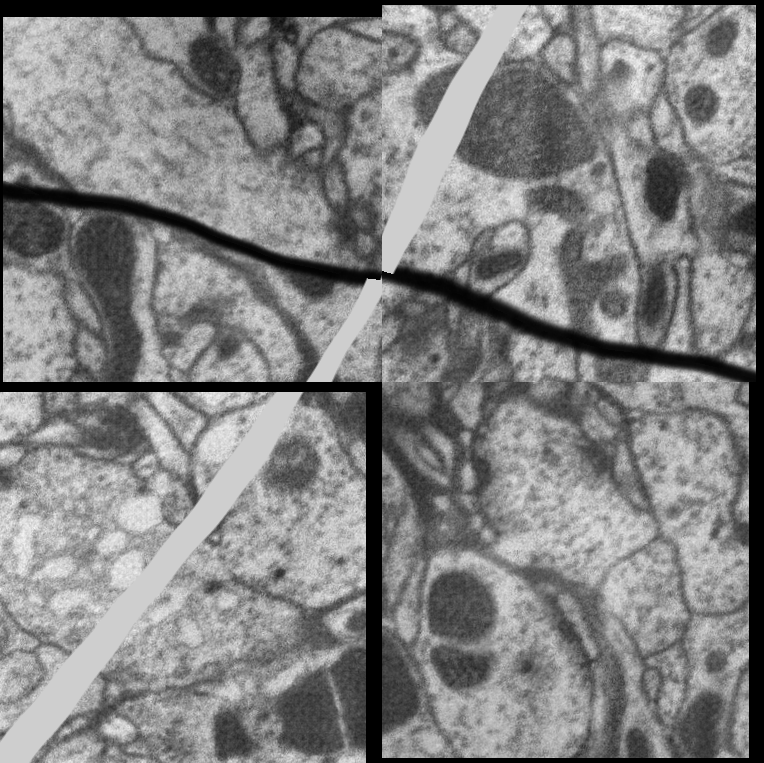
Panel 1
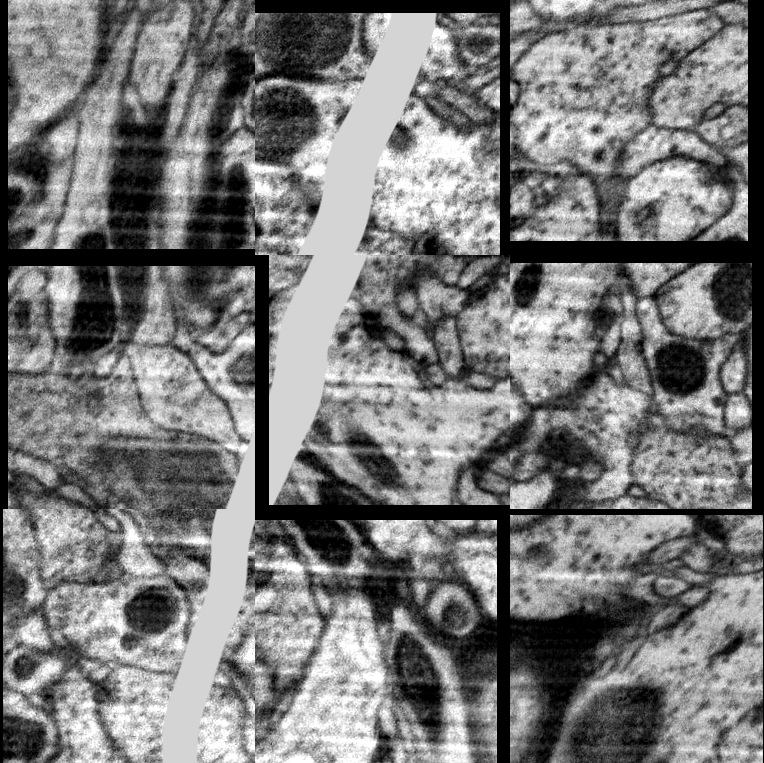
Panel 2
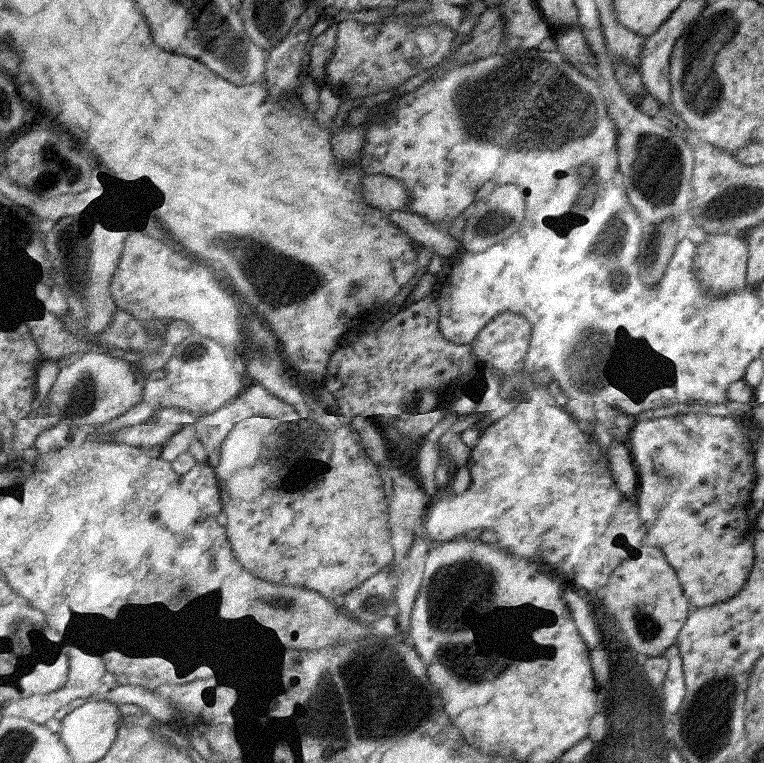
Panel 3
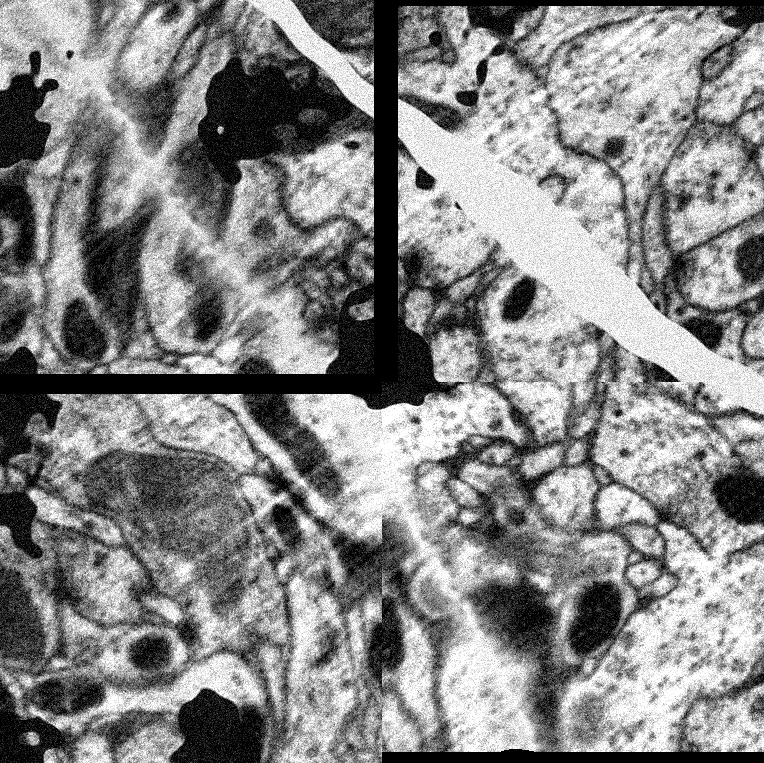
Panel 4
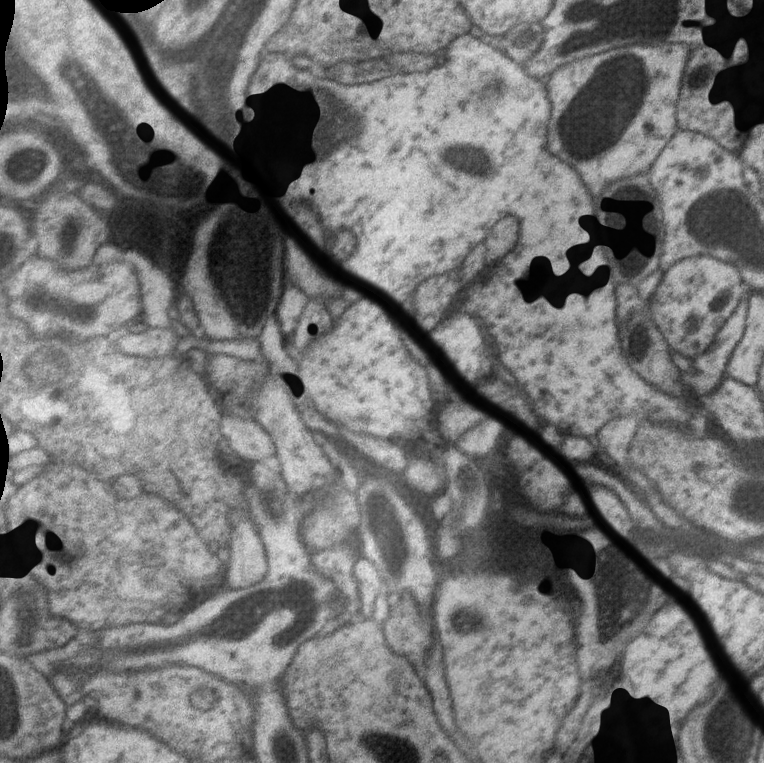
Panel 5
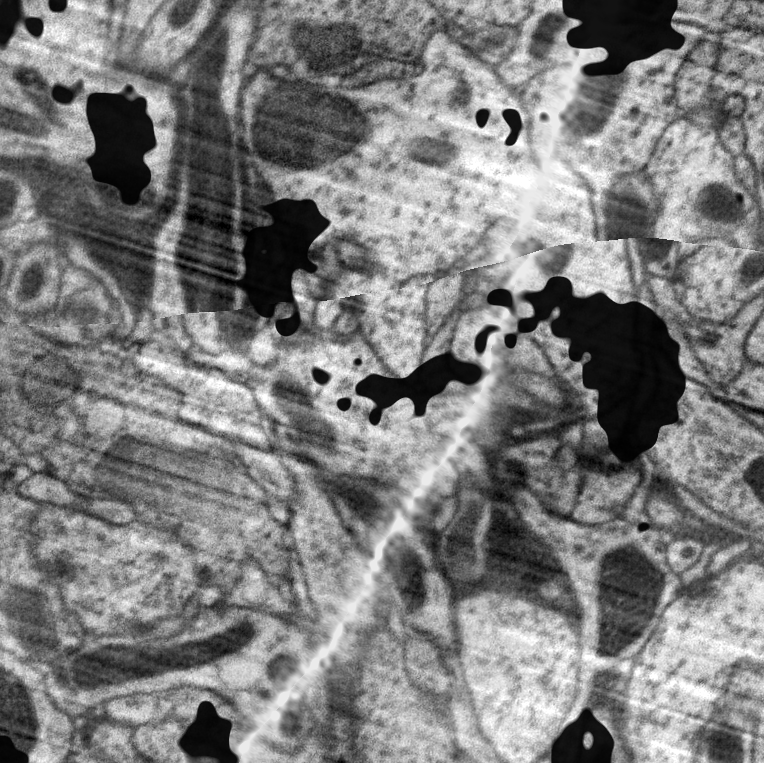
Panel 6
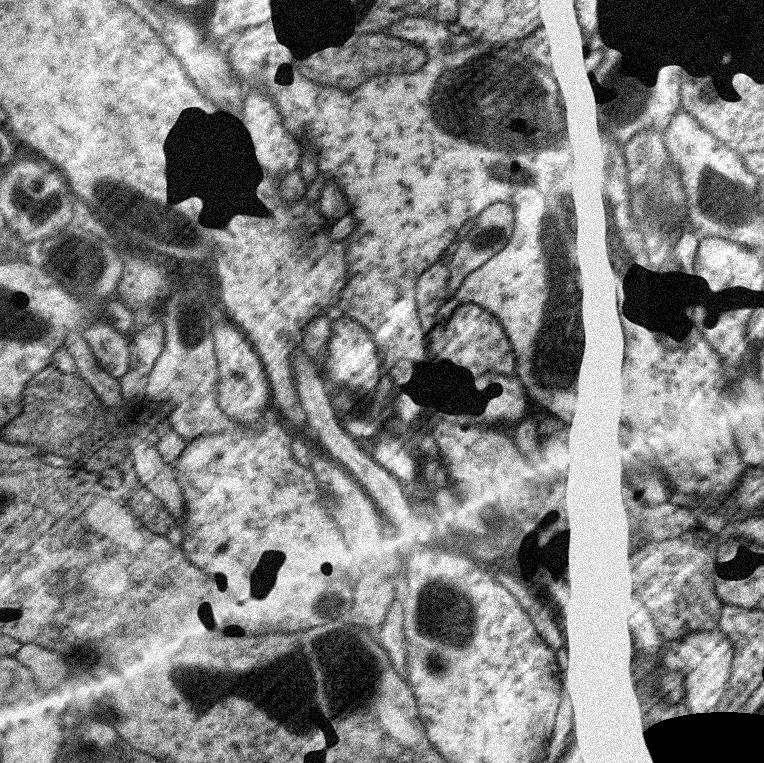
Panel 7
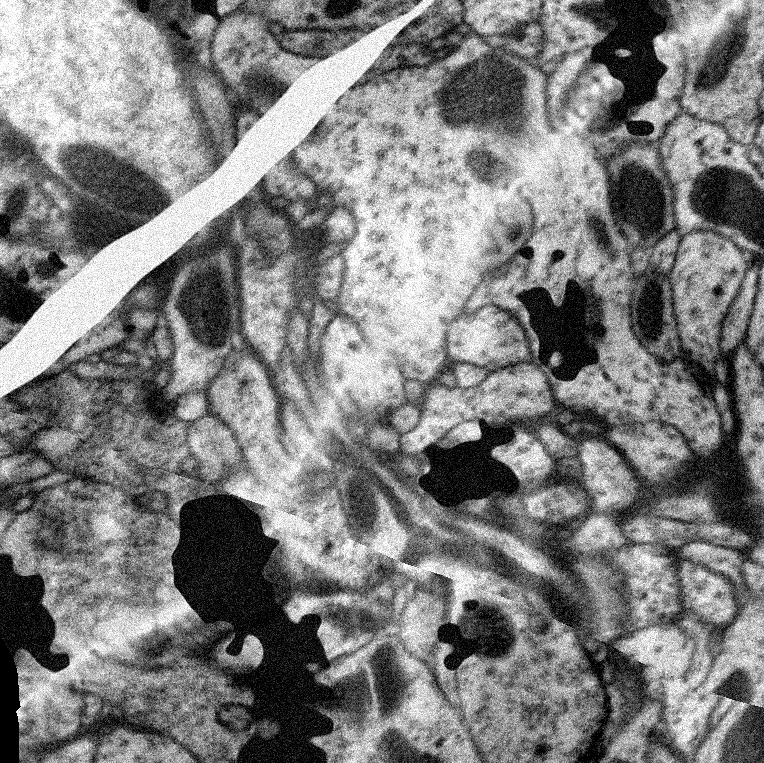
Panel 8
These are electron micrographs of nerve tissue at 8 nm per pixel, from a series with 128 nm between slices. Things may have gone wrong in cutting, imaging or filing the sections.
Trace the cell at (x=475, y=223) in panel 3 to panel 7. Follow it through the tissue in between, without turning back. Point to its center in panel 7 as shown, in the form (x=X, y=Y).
(x=493, y=230)

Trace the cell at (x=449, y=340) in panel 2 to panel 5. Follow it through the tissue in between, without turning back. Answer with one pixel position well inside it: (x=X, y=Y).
(x=435, y=296)

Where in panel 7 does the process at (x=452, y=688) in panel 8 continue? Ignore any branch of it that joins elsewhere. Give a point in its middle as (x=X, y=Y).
(x=392, y=639)

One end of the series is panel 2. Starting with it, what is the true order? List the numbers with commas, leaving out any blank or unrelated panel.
2, 4, 6, 5, 8, 7, 1, 3

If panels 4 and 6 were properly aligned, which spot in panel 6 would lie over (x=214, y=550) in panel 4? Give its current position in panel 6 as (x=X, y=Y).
(x=228, y=529)

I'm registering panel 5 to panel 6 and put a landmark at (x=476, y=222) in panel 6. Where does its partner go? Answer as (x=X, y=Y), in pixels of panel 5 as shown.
(x=481, y=222)

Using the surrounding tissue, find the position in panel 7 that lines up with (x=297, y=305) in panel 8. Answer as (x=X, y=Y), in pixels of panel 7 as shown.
(x=286, y=305)

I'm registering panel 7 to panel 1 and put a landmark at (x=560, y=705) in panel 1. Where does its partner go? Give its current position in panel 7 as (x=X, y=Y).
(x=533, y=697)

